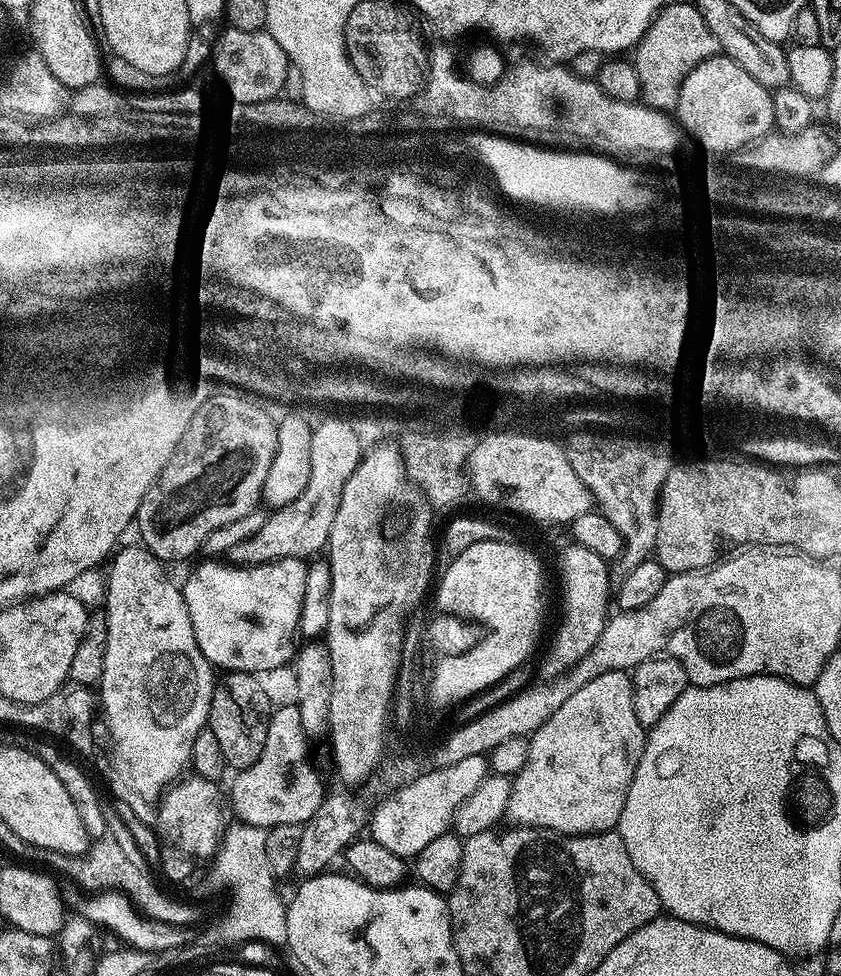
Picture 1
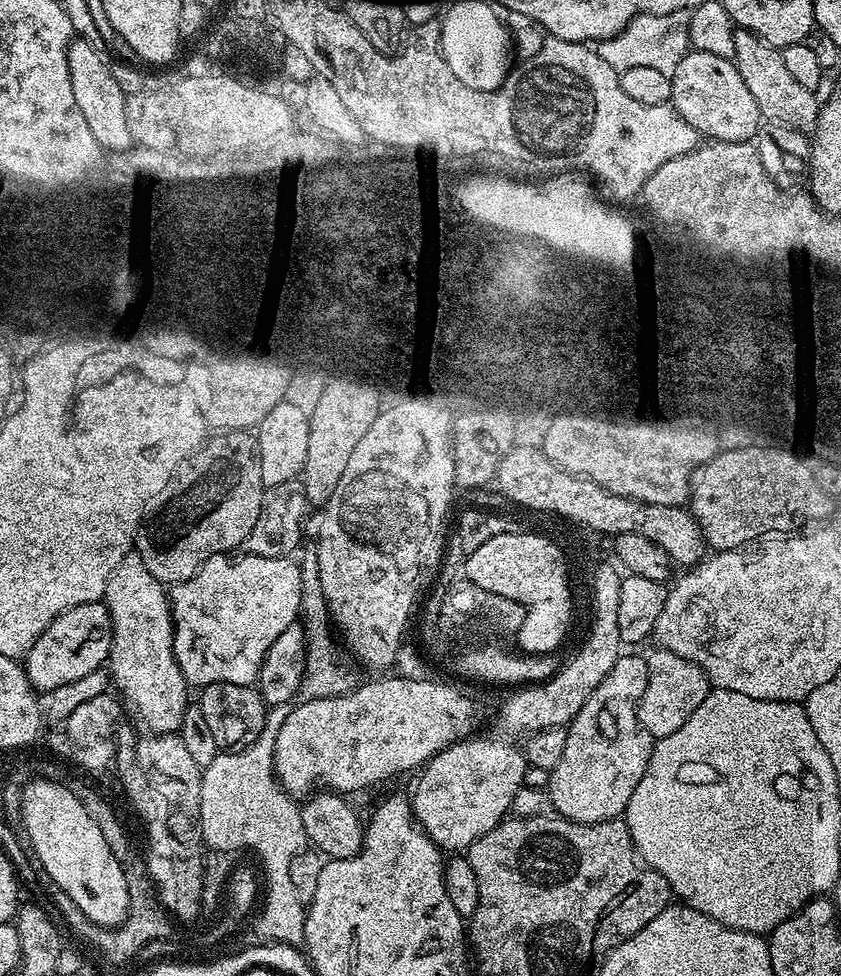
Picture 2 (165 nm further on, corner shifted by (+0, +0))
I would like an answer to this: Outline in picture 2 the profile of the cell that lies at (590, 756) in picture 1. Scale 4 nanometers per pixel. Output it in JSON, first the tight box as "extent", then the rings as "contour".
{"extent":[546,654,654,824],"contour":[[[621,654],[618,662],[614,662],[610,674],[598,682],[594,694],[586,698],[582,710],[578,710],[571,724],[567,725],[566,748],[562,750],[558,766],[551,769],[546,789],[557,817],[573,820],[576,824],[597,824],[623,817],[630,802],[630,794],[634,794],[638,782],[642,782],[642,774],[646,774],[654,743],[653,736],[638,722],[638,706],[646,690],[646,682],[645,657]]]}

